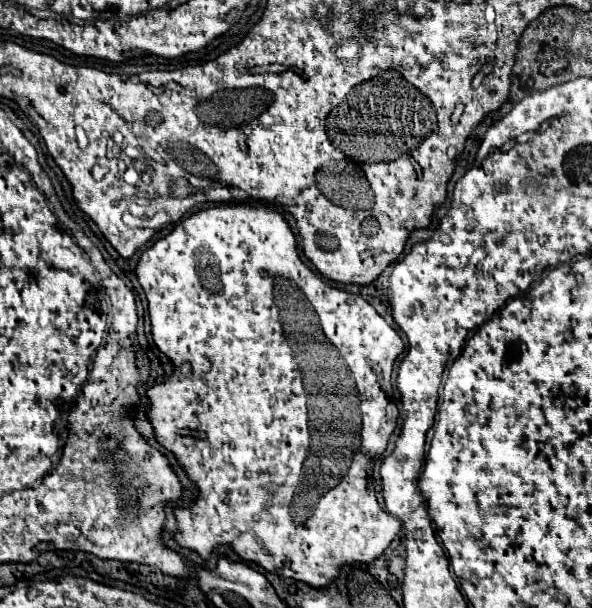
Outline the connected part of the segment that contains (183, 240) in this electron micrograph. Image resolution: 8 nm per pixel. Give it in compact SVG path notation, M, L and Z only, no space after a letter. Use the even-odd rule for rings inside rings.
M243 203L220 204L184 218L168 236L160 238L142 252L136 266L136 278L144 288L148 300L148 314L152 314L150 324L154 344L162 354L172 360L174 366L186 362L192 368L189 378L179 380L179 377L171 376L166 382L150 386L146 390L146 396L150 398L150 410L146 412L146 416L156 432L157 441L178 458L188 478L198 486L200 492L194 504L190 504L188 508L172 510L178 526L178 530L174 532L174 540L182 548L198 552L204 560L208 560L208 556L218 544L228 544L242 560L254 562L264 570L278 572L286 578L300 580L312 588L326 588L338 578L344 564L370 564L378 556L382 556L390 542L398 536L402 526L400 520L396 520L378 506L368 460L380 456L386 450L388 438L396 428L398 410L392 398L380 388L380 374L386 374L384 378L390 380L394 360L404 350L404 342L398 332L388 326L388 322L364 298L356 294L350 296L344 290L332 288L304 262L300 262L296 238L288 222L282 214L266 206L256 208ZM178 428L204 432L205 438L183 436L178 434Z

